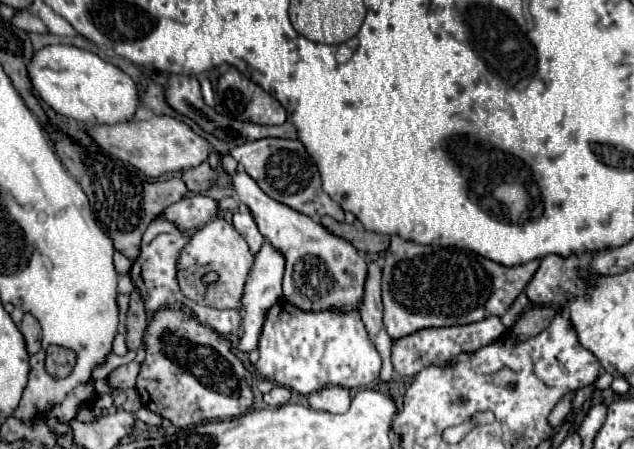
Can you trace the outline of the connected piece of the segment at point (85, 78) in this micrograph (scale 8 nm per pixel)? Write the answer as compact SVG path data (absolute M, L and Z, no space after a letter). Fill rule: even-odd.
M45 46L35 52L29 64L29 76L35 92L55 112L85 124L119 124L133 120L141 106L137 84L117 66L101 60L97 54L75 46Z

